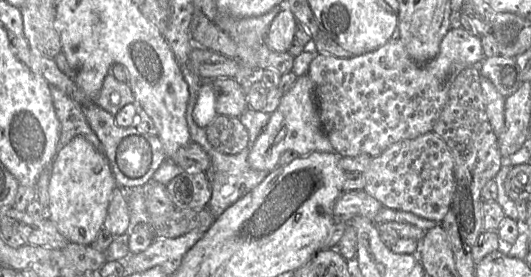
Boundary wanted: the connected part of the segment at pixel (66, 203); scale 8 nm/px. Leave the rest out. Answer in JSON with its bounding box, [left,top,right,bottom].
[48,136,116,245]

